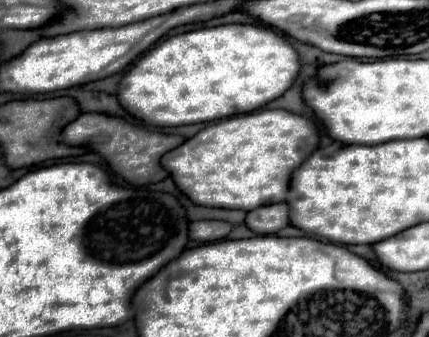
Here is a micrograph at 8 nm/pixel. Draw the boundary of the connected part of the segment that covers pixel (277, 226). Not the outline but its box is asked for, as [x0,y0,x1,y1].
[246,203,290,233]

